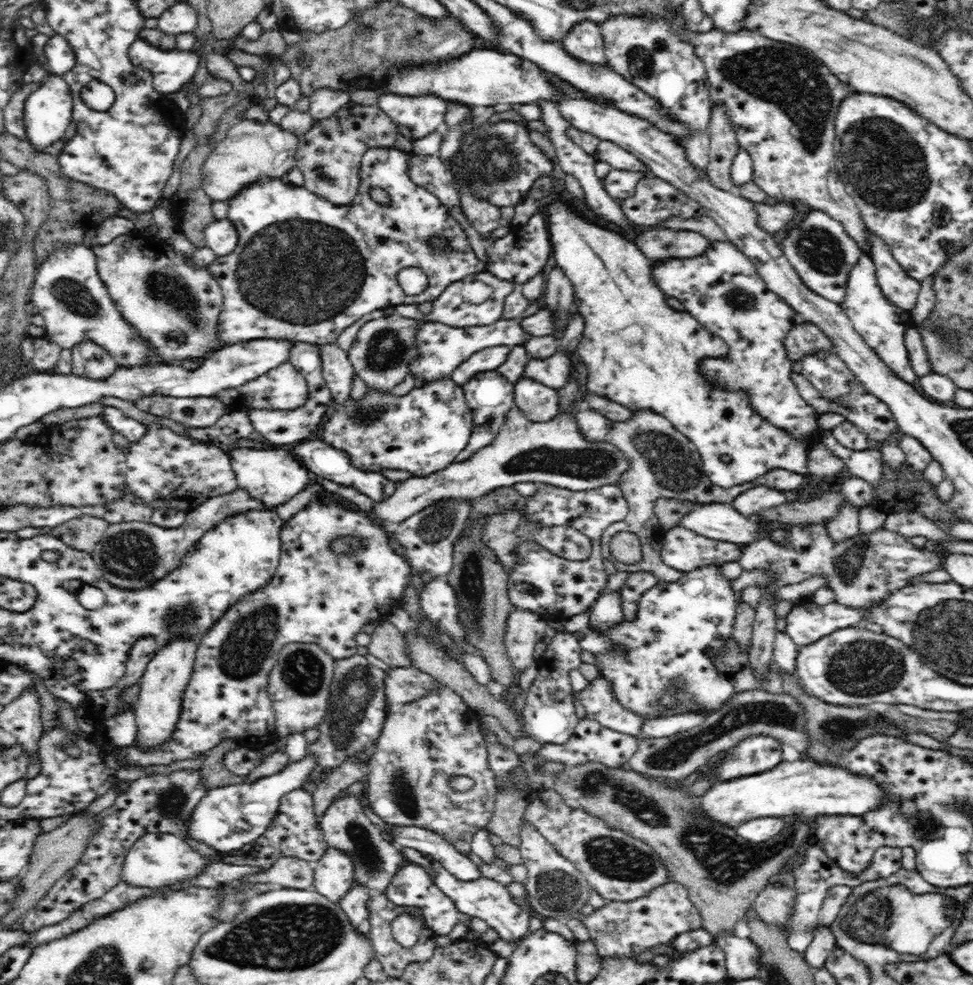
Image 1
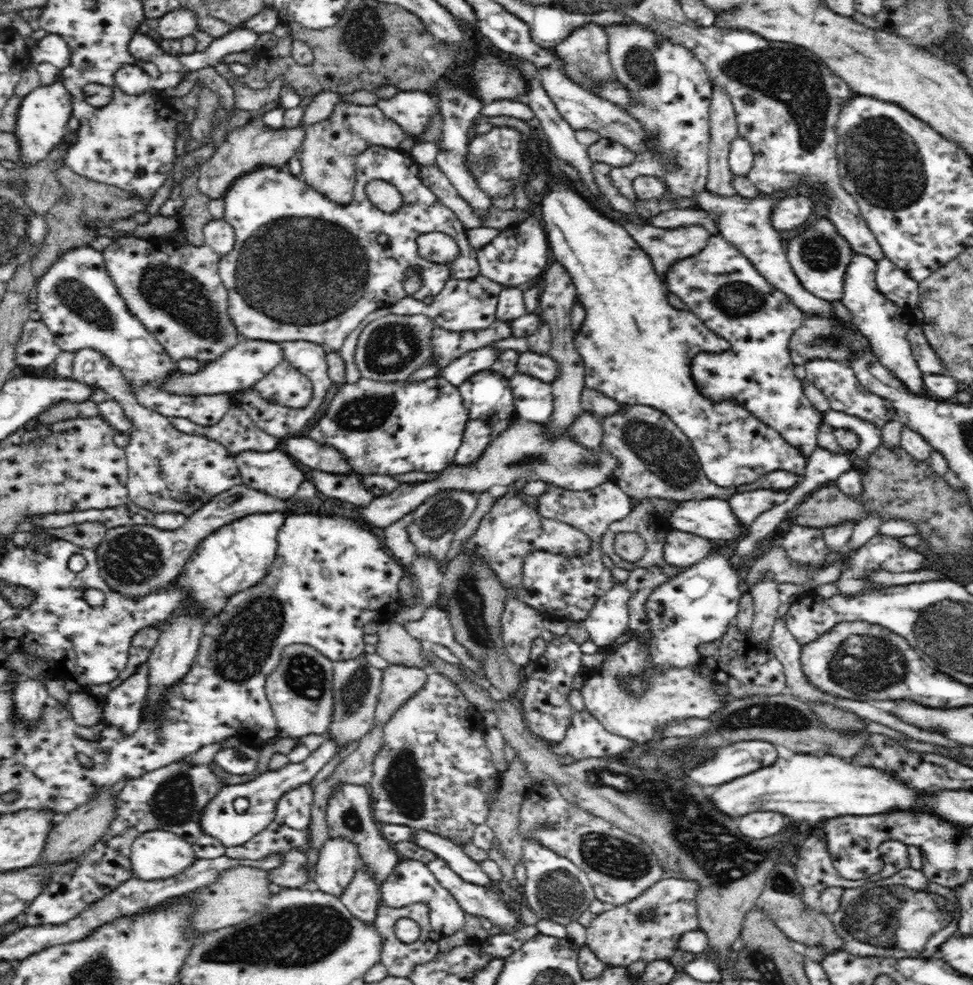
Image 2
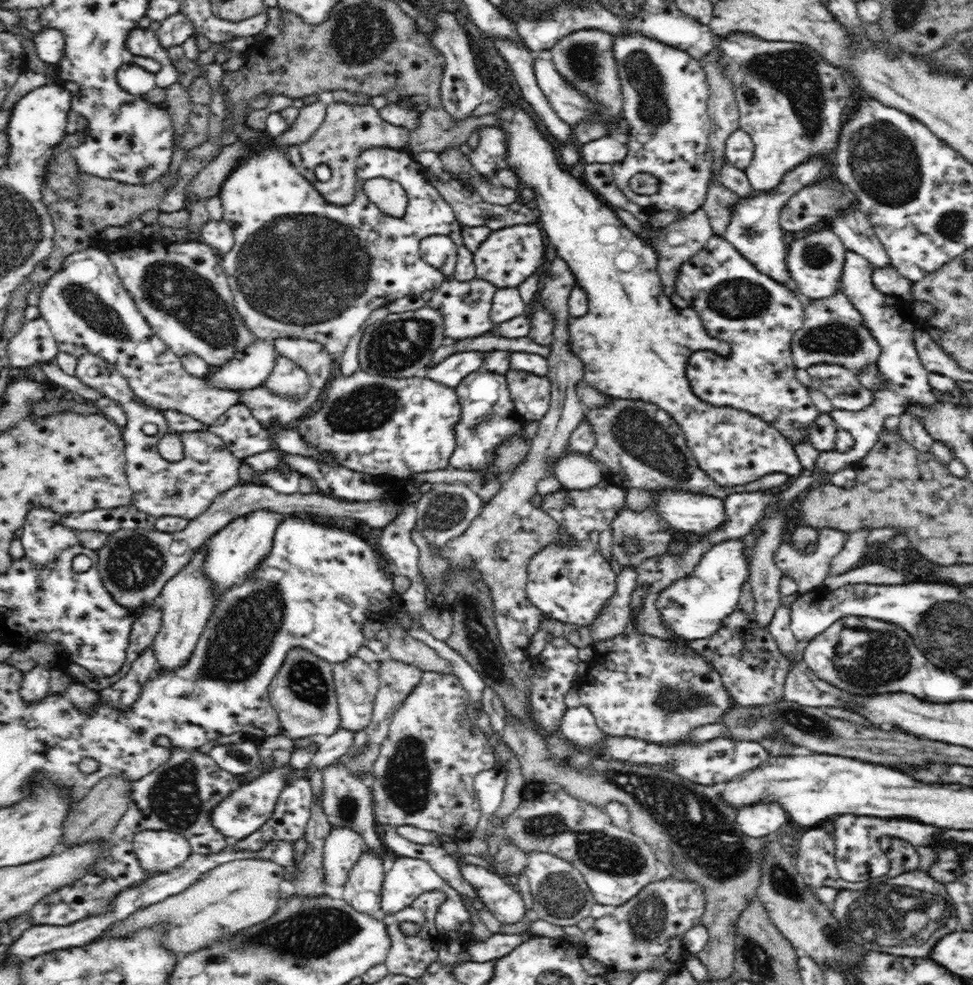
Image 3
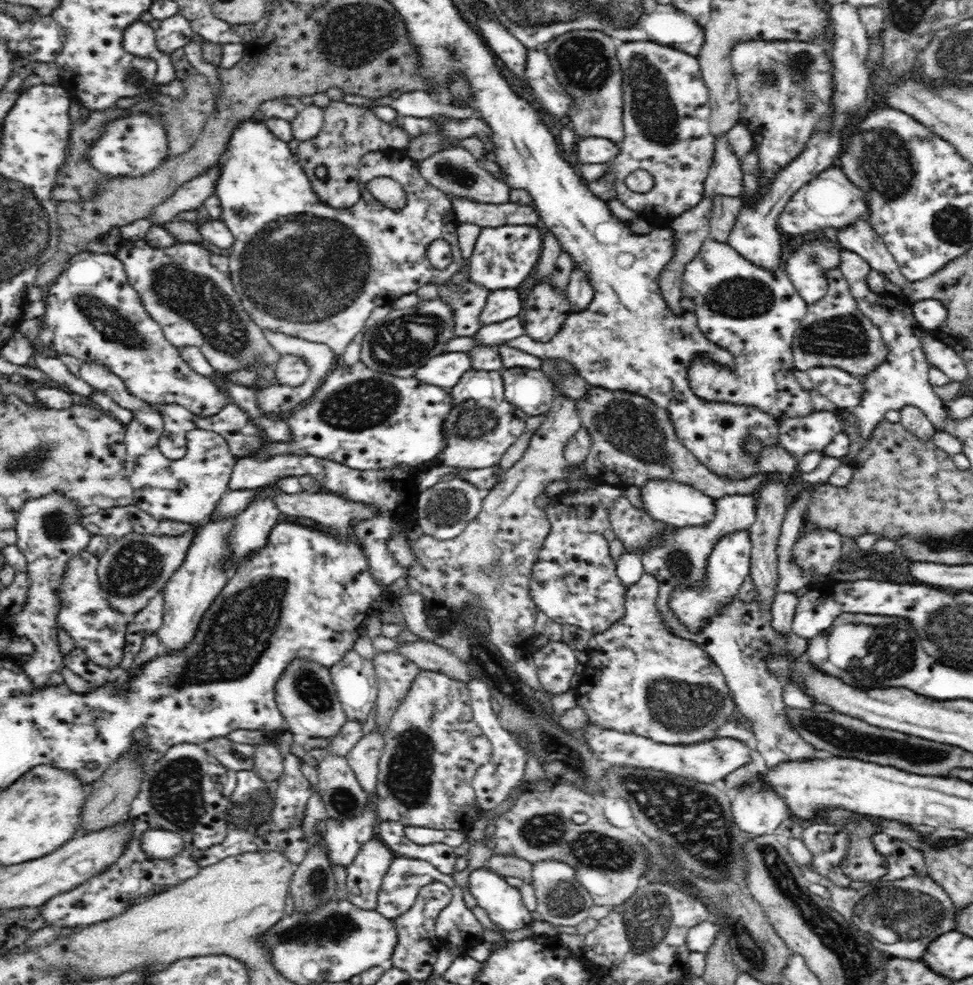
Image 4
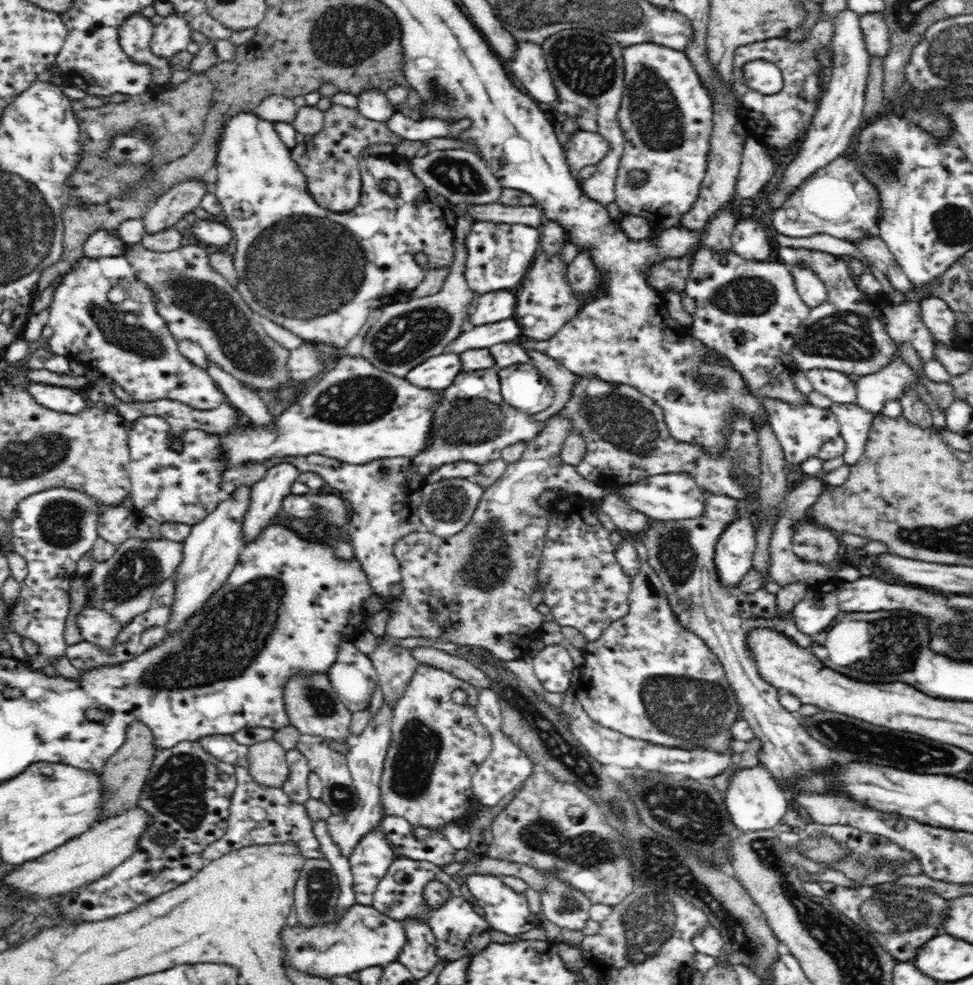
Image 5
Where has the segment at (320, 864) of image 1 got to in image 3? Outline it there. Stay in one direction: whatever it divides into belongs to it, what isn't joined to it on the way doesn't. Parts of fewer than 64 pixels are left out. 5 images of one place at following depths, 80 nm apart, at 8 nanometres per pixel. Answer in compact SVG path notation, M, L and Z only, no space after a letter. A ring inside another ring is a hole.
M331 829L323 851L324 881L327 886L344 887L350 870L365 850L364 840L352 829Z

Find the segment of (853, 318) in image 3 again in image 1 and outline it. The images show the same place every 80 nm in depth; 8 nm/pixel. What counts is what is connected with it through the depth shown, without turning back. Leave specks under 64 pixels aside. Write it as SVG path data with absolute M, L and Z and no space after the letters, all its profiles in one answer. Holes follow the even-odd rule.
M806 322L788 330L783 344L790 361L801 361L803 356L814 354L818 348L832 351L830 339L816 325Z

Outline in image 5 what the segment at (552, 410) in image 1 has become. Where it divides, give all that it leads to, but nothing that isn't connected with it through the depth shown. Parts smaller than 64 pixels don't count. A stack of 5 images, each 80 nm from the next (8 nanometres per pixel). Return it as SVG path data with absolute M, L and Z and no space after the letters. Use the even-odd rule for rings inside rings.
M514 364L497 372L503 400L527 415L544 412L552 405L550 382L534 364Z

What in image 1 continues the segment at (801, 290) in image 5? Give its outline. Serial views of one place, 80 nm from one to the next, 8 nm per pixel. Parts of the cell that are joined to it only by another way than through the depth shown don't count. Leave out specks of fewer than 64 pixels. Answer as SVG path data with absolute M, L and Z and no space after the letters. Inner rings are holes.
M816 209L806 212L802 220L786 232L779 246L810 290L838 304L842 303L846 296L850 271L865 254L840 221Z

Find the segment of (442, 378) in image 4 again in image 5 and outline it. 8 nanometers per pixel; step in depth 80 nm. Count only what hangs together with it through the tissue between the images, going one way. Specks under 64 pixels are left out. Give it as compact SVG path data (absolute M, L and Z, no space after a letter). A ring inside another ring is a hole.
M445 352L426 360L414 368L405 380L418 384L420 388L430 388L440 392L452 386L456 376L462 372L462 359L457 352Z

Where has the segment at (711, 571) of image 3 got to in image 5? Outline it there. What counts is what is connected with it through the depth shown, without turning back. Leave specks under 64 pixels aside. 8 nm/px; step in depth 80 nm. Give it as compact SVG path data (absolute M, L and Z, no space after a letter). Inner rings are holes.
M742 509L739 519L729 524L715 544L714 565L716 575L724 587L736 587L744 575L753 568L756 548L753 513Z

